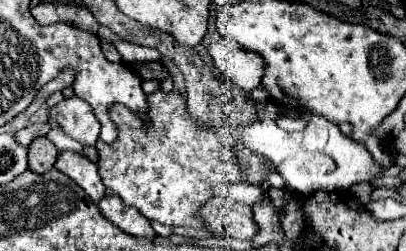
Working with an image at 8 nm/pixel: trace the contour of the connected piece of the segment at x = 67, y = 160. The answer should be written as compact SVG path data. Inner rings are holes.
M65 150L59 154L55 168L61 170L63 174L67 174L71 180L75 180L95 204L103 198L105 186L101 182L97 166L87 156L73 152L73 150Z

